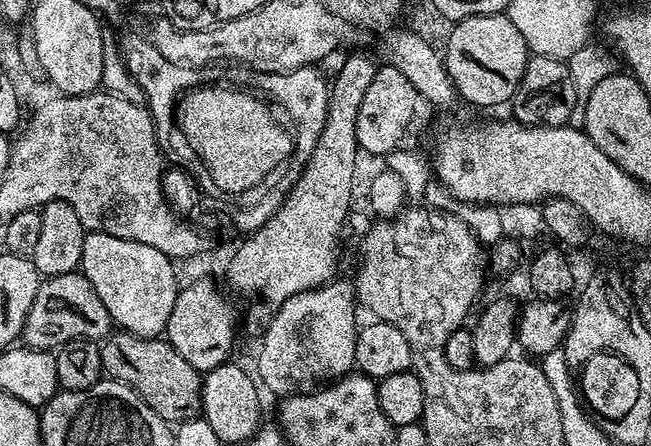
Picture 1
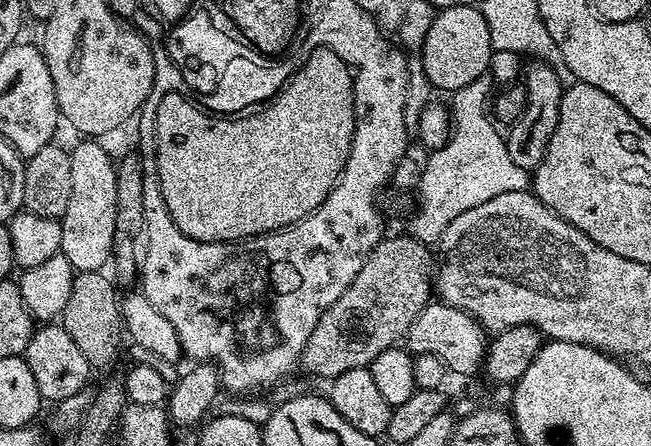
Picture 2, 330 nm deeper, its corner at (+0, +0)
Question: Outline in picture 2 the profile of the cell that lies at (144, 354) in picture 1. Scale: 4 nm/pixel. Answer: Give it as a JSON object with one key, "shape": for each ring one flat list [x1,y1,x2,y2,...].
{"shape":[[103,271,76,272,72,277,70,302,66,302,66,310,62,317,64,328,74,338,78,350,86,357,86,362,93,369,104,368,116,356,120,348,120,332,122,336,122,317,120,300,116,292,117,285,113,277]]}

